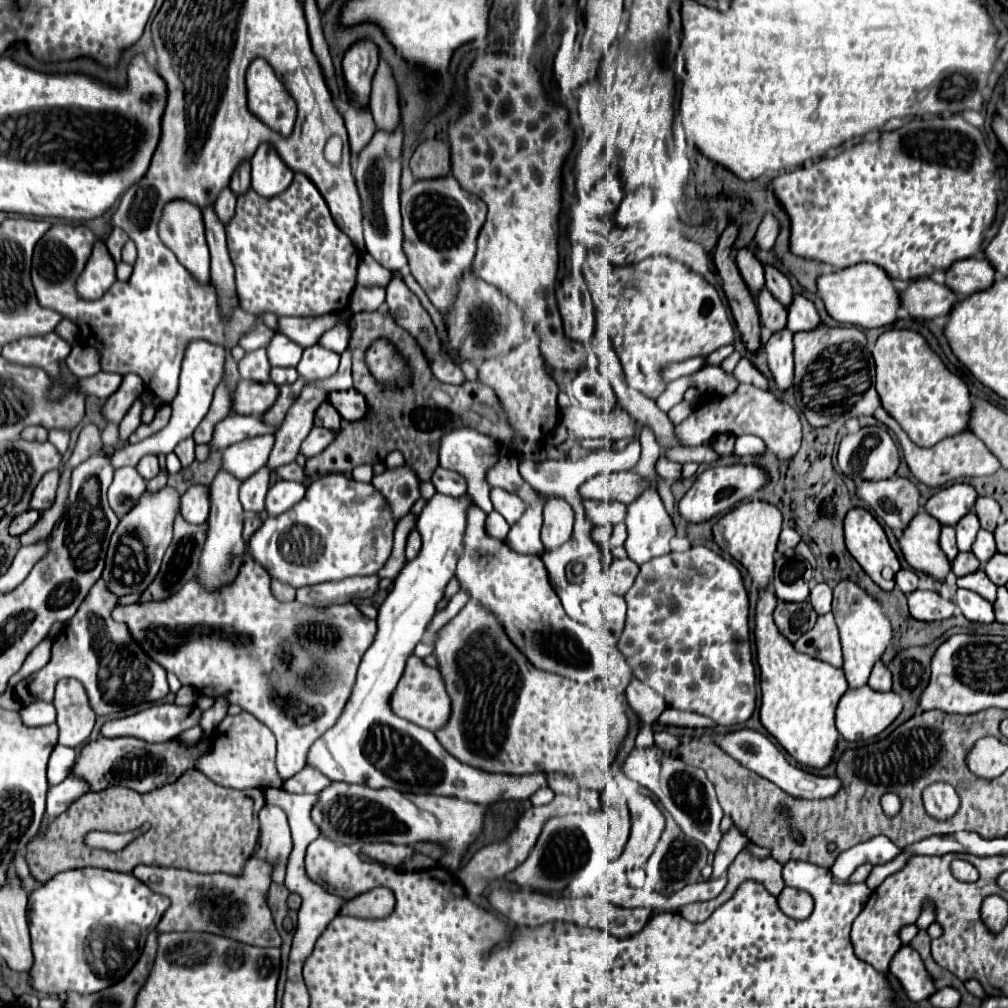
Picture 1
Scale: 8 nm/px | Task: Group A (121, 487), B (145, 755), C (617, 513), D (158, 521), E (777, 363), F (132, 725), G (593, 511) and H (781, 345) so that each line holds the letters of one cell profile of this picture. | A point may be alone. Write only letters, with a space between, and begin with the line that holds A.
A
B
C G
D
E H
F

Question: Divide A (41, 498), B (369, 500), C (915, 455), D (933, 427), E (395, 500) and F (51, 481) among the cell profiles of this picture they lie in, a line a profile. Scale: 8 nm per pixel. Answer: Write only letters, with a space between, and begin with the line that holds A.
A F
B
C
D
E

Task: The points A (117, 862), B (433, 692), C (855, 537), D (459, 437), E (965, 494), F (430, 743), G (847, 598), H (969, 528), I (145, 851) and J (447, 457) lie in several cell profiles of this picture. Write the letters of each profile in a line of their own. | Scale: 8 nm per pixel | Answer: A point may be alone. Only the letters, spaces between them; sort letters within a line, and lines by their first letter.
A I
B
C
D J
E
F
G
H

